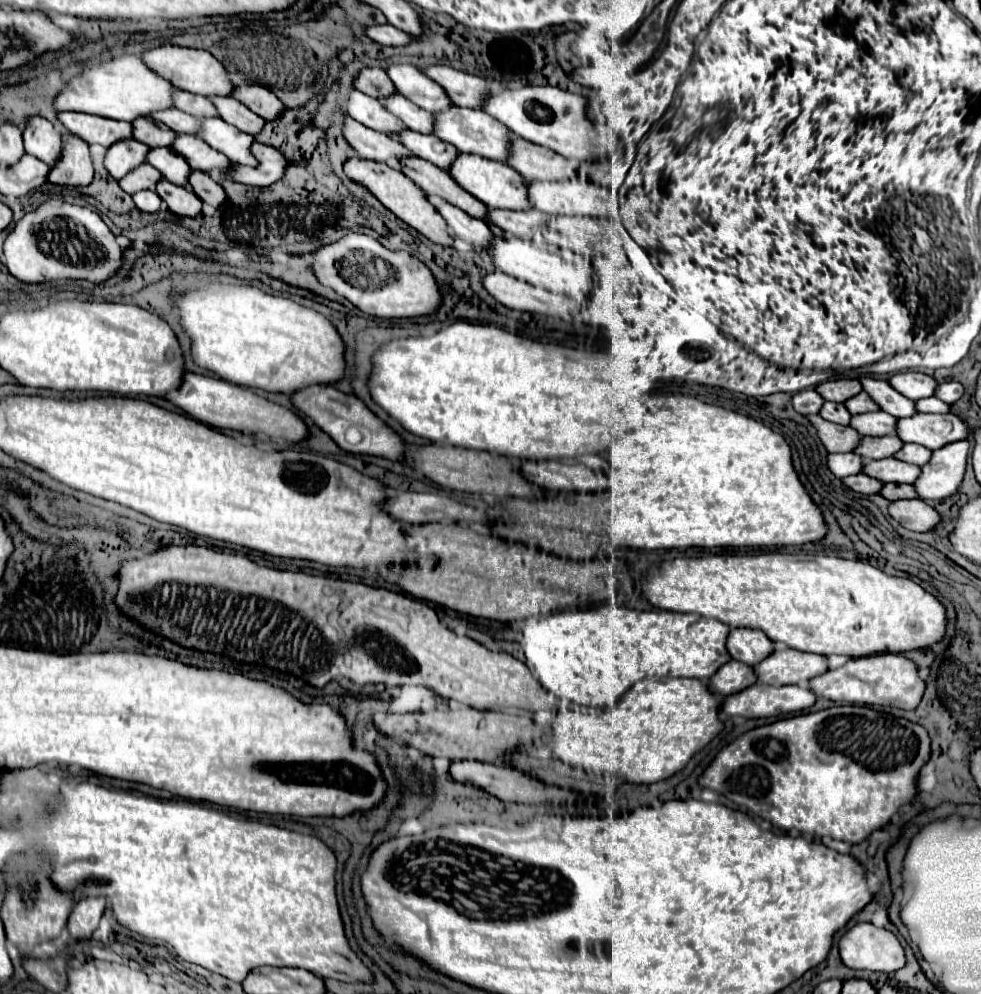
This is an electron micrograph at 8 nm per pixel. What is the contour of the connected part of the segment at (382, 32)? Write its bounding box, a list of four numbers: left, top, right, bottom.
[368,25,414,47]

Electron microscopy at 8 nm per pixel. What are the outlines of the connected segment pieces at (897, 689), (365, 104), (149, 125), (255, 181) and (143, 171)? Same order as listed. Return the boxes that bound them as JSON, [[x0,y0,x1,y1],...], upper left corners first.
[[810,655,926,709],[346,91,408,137],[134,117,178,147],[228,143,290,187],[120,163,162,193]]

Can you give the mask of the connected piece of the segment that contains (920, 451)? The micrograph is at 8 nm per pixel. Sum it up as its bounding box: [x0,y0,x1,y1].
[896,443,932,465]

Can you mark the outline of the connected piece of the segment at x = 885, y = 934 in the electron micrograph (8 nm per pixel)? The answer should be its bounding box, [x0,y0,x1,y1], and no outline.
[840,923,906,973]

